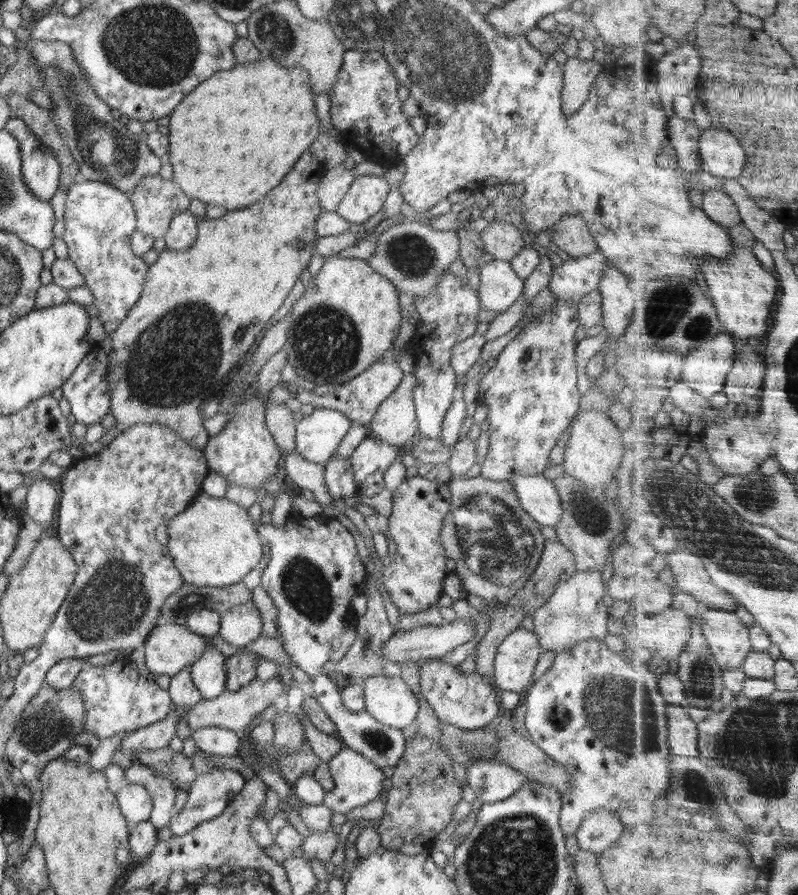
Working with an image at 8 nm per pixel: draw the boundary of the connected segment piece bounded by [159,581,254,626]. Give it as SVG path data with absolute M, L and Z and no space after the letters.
M242 581L221 587L197 587L186 583L173 592L160 609L160 624L185 625L187 616L194 611L212 609L221 615L233 606L254 603L252 589L248 589Z

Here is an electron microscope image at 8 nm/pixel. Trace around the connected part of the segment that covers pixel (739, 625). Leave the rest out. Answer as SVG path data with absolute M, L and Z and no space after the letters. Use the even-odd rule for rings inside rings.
M703 609L703 627L705 628L707 639L711 643L711 649L715 653L717 661L724 669L742 667L747 662L748 655L754 650L751 637L751 627L747 626L736 611L728 609Z

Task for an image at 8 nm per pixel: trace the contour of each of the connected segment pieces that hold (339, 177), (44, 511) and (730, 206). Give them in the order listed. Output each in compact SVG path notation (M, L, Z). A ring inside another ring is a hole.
M338 165L326 169L317 193L323 212L334 212L355 179L353 169Z
M40 477L29 486L24 514L28 515L36 524L40 524L45 530L51 529L54 520L54 509L59 504L60 494L56 492L55 486L50 484L46 478Z
M712 189L704 193L702 209L724 228L731 229L742 224L743 216L739 204L735 201L735 197L723 189Z

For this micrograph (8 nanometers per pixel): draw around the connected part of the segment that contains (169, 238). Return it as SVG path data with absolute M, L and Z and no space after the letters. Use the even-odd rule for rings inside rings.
M189 210L174 215L164 235L167 248L181 251L189 249L196 240L197 226L197 218Z

